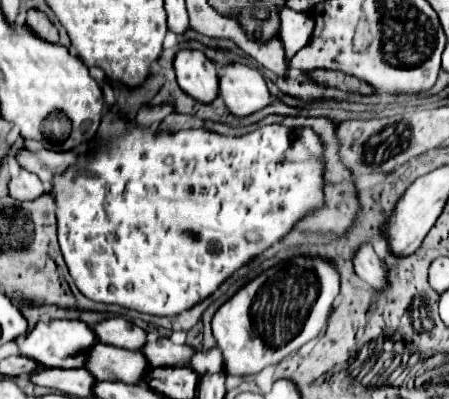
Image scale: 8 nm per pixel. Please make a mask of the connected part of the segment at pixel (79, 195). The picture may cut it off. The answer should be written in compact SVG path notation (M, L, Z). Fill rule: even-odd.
M106 110L94 140L88 144L86 150L82 150L76 156L76 160L66 170L54 174L50 182L50 190L46 194L50 194L56 204L58 242L60 242L62 256L66 260L70 276L74 278L74 284L86 298L102 304L118 304L152 316L176 316L180 312L194 308L208 296L212 296L220 288L220 284L228 280L236 270L240 270L244 264L248 264L264 250L268 250L272 244L276 244L286 234L290 234L290 230L294 230L294 226L302 218L324 208L326 168L322 158L324 158L324 142L314 132L314 128L306 128L306 132L296 134L294 130L282 124L262 124L256 130L242 136L224 136L204 126L180 130L180 132L166 132L166 130L148 130L142 124L130 120L126 114Z

